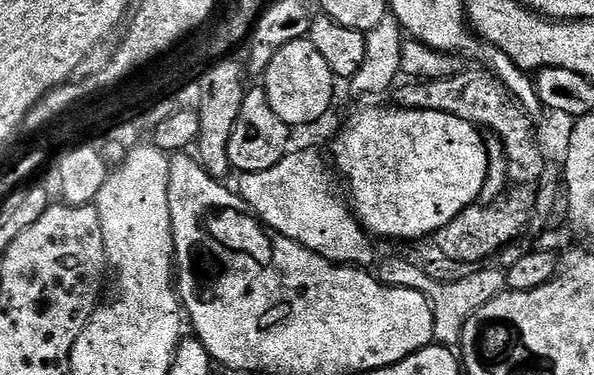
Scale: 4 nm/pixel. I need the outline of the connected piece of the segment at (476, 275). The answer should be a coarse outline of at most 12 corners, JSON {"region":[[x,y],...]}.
{"region":[[400,258],[377,279],[418,289],[434,314],[433,341],[457,347],[474,312],[507,287],[500,269],[454,282],[426,276]]}

